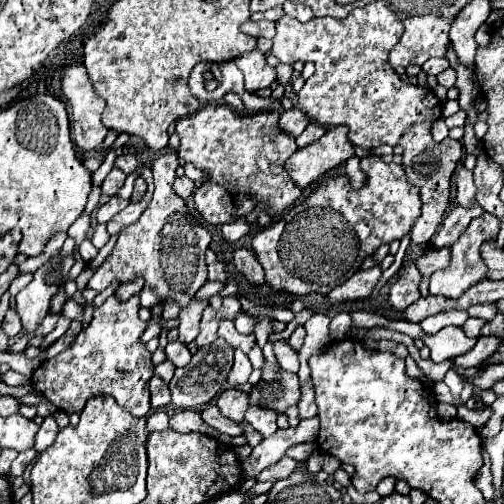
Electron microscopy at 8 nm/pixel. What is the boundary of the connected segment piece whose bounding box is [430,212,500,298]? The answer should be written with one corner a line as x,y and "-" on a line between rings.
484,212
484,214
478,216
478,218
474,218
474,220
470,222
470,226
462,232
462,236
458,238
458,242
452,244
452,248
450,248
450,250
452,250
452,260
450,260
450,264
430,276
430,294
442,294
442,296
446,296
446,298
458,298
458,296
462,296
462,292
464,292
466,288
470,288
472,284
484,280
488,268
482,264
480,244
484,244
484,242
490,240
490,238
496,238
498,228
500,228
500,220
498,220
496,216
492,216
492,214
488,214
488,212

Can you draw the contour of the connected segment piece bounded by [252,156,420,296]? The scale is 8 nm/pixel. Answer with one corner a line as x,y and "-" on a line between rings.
366,156
360,162
366,182
362,188
354,190
346,174
338,174
328,182
314,188
314,192
296,202
286,214
274,220
270,226
260,228
252,238
252,252
266,272
266,284
272,292
286,292
294,296
306,294
328,294
338,284
344,284
364,262
372,256
382,244
400,240
410,232
414,222
420,216
420,192
406,178
402,164
386,164
378,156

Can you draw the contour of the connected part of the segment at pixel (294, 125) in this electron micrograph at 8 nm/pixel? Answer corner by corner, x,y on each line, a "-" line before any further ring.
298,108
286,110
286,112
282,114
282,118
280,118
280,128
282,128
284,132
292,134
292,136
302,134
308,124
310,124
308,116
306,116
302,110
298,110

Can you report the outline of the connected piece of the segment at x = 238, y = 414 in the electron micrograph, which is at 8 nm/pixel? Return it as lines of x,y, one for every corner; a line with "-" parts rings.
228,388
218,396
218,408
222,412
222,416
240,422
244,420
244,412
248,408
248,394
238,390
238,388

